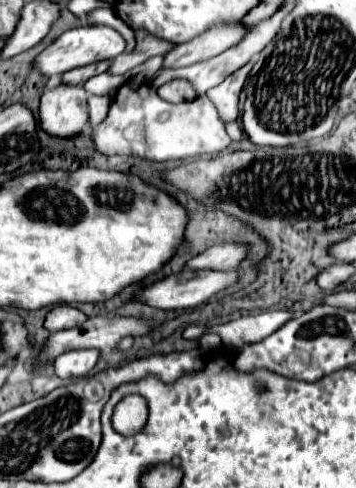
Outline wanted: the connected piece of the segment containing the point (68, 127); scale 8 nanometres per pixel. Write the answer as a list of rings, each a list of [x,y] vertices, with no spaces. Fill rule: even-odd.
[[[59,85],[43,91],[39,125],[45,133],[61,139],[73,139],[83,133],[87,121],[87,93],[81,85]]]

